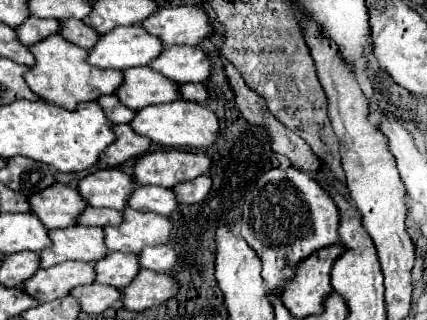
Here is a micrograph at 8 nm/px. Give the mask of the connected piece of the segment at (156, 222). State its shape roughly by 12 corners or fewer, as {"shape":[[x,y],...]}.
{"shape":[[124,209],[124,223],[106,227],[110,251],[140,253],[164,245],[172,221]]}

